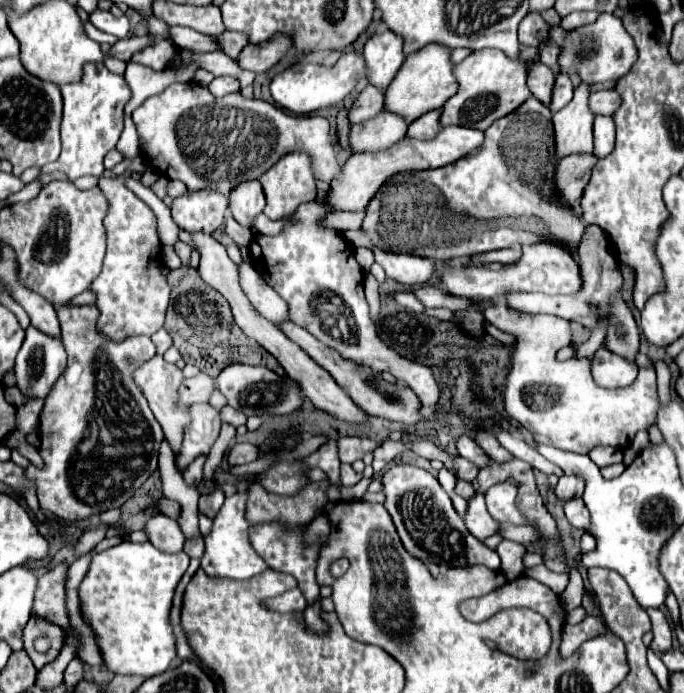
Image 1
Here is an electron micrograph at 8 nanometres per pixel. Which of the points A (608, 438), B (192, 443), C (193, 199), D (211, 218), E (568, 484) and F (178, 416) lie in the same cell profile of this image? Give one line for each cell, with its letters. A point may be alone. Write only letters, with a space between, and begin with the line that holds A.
A
B
C D
E
F

